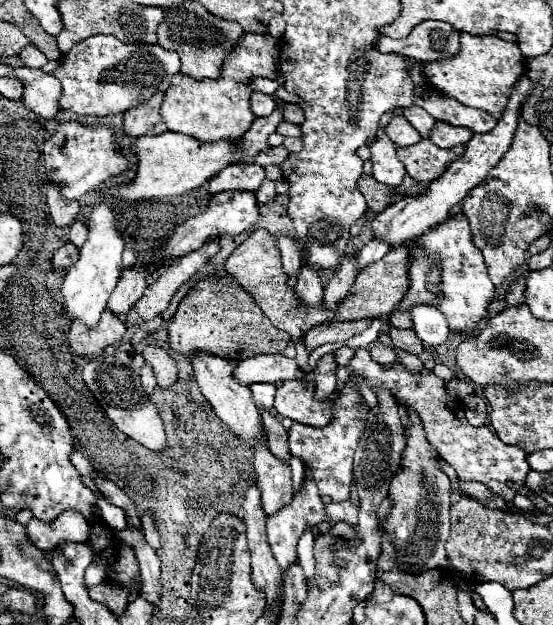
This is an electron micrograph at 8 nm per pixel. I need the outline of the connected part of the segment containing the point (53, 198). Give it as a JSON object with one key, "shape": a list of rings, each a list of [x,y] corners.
{"shape":[[[61,183],[47,185],[47,205],[57,227],[71,225],[75,221],[75,215],[79,213],[79,203],[61,195]]]}

